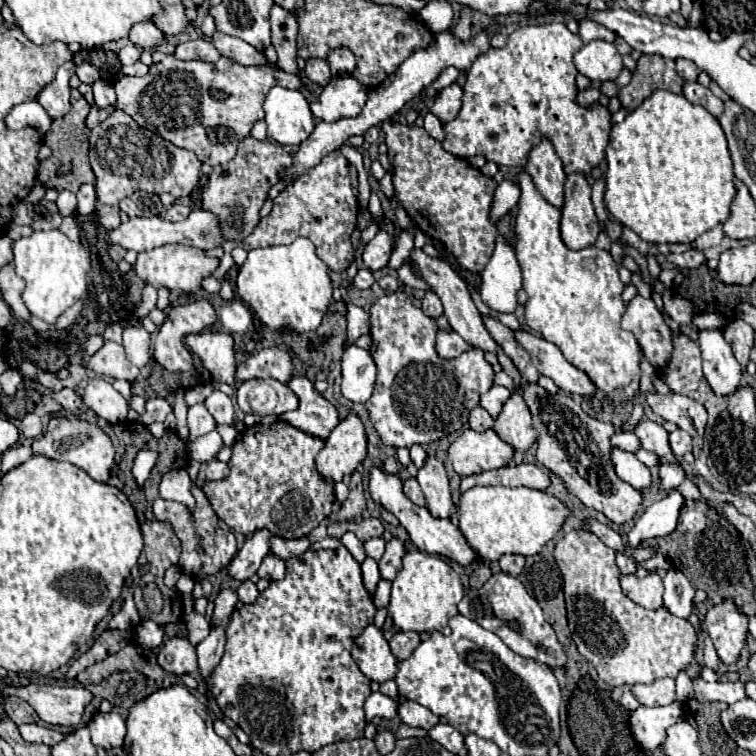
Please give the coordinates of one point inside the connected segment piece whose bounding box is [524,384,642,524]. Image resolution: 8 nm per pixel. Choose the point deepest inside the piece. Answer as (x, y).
(572, 444)

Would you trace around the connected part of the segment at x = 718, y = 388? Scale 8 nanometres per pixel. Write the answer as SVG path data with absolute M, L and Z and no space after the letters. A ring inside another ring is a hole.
M700 330L698 344L702 350L704 376L712 390L720 396L732 394L742 380L742 370L732 356L730 344L724 340L722 330Z

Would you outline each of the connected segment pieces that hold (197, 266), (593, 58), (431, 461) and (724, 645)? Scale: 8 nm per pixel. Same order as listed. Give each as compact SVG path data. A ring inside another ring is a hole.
M164 244L160 248L142 252L134 264L134 270L144 282L148 282L156 288L166 286L166 288L178 290L182 294L192 294L194 290L200 288L200 282L216 270L216 266L218 266L218 260L208 258L204 254L204 250L200 250L200 248L192 248L192 246L184 246L184 244Z
M594 40L582 46L574 54L574 64L576 64L576 70L586 78L606 82L606 80L618 78L622 70L622 56L614 48L614 44L604 40Z
M428 456L424 466L418 468L416 480L426 496L426 508L432 516L452 518L456 514L454 502L450 498L450 482L444 464L436 456Z
M732 600L712 606L704 618L716 652L724 664L736 662L748 636L748 618Z

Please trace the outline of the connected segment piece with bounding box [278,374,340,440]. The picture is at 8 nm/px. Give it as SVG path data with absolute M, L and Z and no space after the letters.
M294 374L288 384L290 390L298 396L300 404L296 410L284 412L278 418L310 436L326 440L340 422L338 410L314 388L314 382L308 376Z

